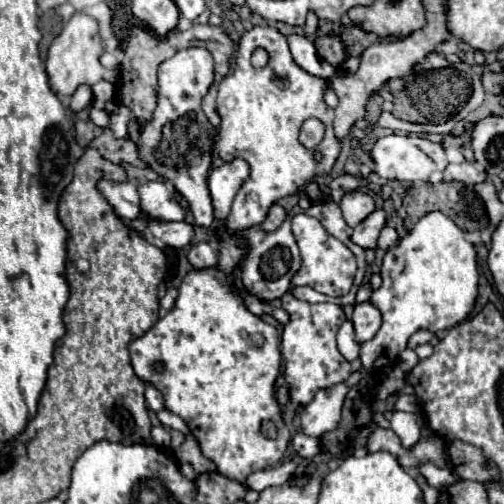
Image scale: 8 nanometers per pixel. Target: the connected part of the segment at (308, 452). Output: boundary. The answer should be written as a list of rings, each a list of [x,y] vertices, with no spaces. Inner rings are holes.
[[[298,432],[292,438],[292,446],[302,458],[312,458],[312,456],[316,456],[320,452],[320,440],[318,438],[310,438],[310,436],[302,434],[302,432]]]

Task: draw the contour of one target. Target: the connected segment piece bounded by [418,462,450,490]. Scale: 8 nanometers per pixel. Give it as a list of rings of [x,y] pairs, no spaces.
[[[422,464],[422,466],[418,466],[418,472],[422,474],[422,476],[426,476],[426,480],[428,480],[428,484],[430,486],[434,486],[434,488],[442,488],[442,486],[448,486],[448,482],[450,482],[450,470],[442,470],[442,468],[436,468],[434,464]]]

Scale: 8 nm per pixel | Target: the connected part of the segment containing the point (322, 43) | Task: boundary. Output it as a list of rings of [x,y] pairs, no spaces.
[[[326,34],[326,36],[322,36],[322,38],[318,38],[316,42],[314,42],[314,46],[316,46],[316,50],[318,50],[318,54],[328,62],[328,64],[332,64],[334,68],[338,68],[342,62],[344,62],[344,58],[346,58],[346,44],[340,40],[340,36],[336,36],[336,34]]]

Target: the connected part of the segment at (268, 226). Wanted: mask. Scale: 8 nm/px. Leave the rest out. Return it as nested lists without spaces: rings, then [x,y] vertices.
[[[274,204],[274,206],[270,208],[270,212],[268,212],[262,228],[264,228],[266,232],[272,232],[272,230],[278,230],[278,228],[282,226],[282,222],[284,222],[284,208],[278,206],[278,204]]]

